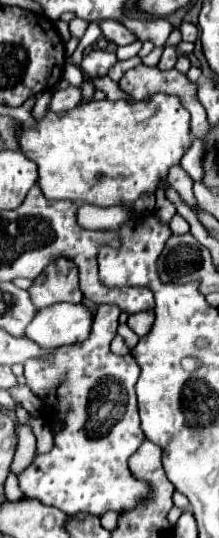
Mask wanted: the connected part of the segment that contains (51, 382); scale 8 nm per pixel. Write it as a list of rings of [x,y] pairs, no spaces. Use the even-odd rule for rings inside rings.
[[[100,305],[94,315],[94,325],[90,337],[82,343],[60,347],[50,361],[28,361],[24,365],[26,385],[42,397],[46,403],[46,413],[52,413],[58,421],[62,421],[62,431],[54,435],[54,449],[38,455],[34,463],[18,477],[20,491],[24,499],[40,499],[46,505],[54,505],[68,515],[76,513],[90,513],[90,515],[104,515],[106,511],[114,509],[124,513],[136,505],[136,501],[148,493],[148,485],[134,479],[128,469],[128,457],[140,447],[146,439],[140,429],[138,417],[138,403],[134,385],[140,377],[140,365],[134,357],[128,355],[114,355],[110,351],[110,341],[116,337],[120,309],[118,305]]]

